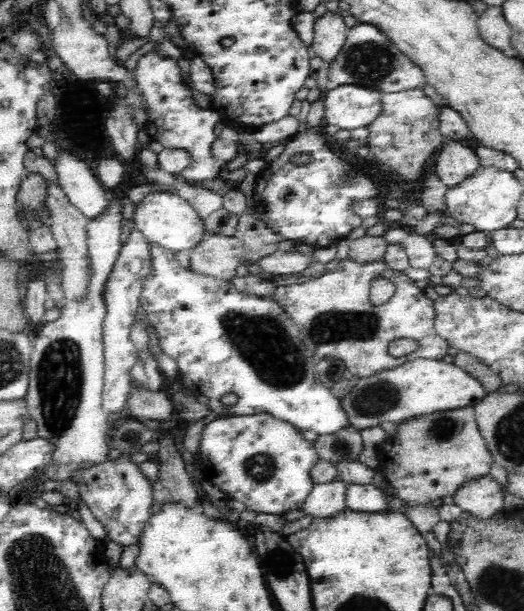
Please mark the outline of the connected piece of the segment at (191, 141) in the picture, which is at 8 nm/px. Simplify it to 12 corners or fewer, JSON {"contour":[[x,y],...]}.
{"contour":[[143,55],[135,79],[147,105],[144,136],[185,148],[179,175],[219,177],[217,109],[200,108],[177,60]]}

